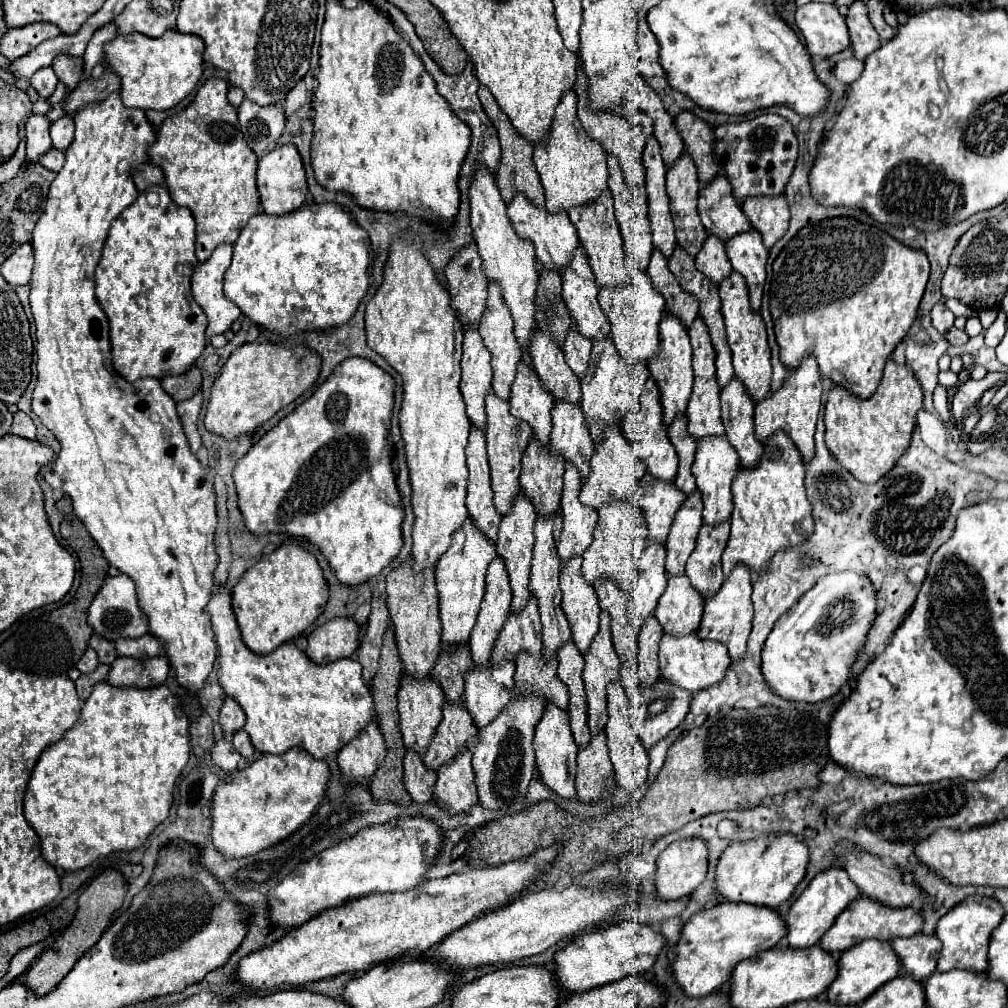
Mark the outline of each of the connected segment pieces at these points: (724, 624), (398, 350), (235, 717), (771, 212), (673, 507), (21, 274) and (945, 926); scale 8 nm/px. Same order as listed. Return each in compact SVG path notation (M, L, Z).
M739 564L723 582L721 590L705 600L703 620L699 624L697 636L701 640L717 640L723 642L729 650L731 662L739 662L747 652L747 636L751 634L751 620L753 620L753 604L751 604L751 572L747 566Z
M395 238L391 244L391 252L389 252L389 260L385 266L385 274L383 274L383 284L379 286L377 294L367 302L367 310L365 310L365 332L367 332L367 344L371 350L375 350L379 356L383 356L401 376L403 380L403 402L401 402L401 414L399 414L399 424L401 424L401 436L405 442L405 456L407 456L407 466L409 466L409 482L411 482L411 504L413 504L413 514L415 514L415 522L413 522L413 548L411 548L411 558L413 558L413 570L415 572L423 572L425 568L433 568L439 558L443 556L443 552L451 546L453 540L453 532L457 528L463 526L467 514L467 506L465 506L465 496L467 496L467 466L465 466L465 446L467 446L467 438L469 438L469 418L465 416L465 402L461 398L461 390L459 390L459 380L461 380L461 344L463 344L463 326L457 320L457 314L453 312L453 308L449 306L449 292L443 284L439 284L439 280L435 278L433 268L429 266L429 260L425 258L423 250L421 250L421 240L413 238L413 240L403 240L403 238Z
M229 696L225 698L223 706L221 706L221 712L219 712L219 724L223 728L223 732L227 734L233 734L237 730L241 730L245 726L245 712L241 710L241 706L231 700Z
M785 196L777 198L747 198L743 202L743 212L751 226L761 234L763 244L771 248L783 238L789 224L789 206Z
M647 474L639 480L639 492L635 494L635 498L647 520L647 540L663 544L669 534L671 522L683 504L685 494L673 484L655 480Z
M21 244L1 264L1 274L11 286L19 286L19 284L27 284L31 280L31 268L33 268L33 248L31 248L31 244Z
M969 896L963 900L963 904L957 904L939 920L939 926L935 934L943 942L941 956L937 962L937 972L947 972L953 968L959 970L987 970L987 944L991 938L991 932L1001 924L1005 912L1003 906L995 898L981 898L981 896Z

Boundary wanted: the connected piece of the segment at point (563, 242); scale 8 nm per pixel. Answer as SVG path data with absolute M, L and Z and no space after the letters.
M517 196L513 198L513 202L507 206L507 216L513 224L513 228L517 230L517 234L525 240L531 240L533 246L535 246L535 252L537 252L537 262L547 268L547 270L555 270L555 272L563 272L567 266L569 266L569 260L579 244L577 240L577 232L575 232L575 226L571 224L567 212L557 212L557 214L551 214L547 210L541 210L537 206L531 204L531 200L527 200L525 196Z

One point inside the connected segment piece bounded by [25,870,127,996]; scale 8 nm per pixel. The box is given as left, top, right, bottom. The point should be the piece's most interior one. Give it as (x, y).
(104, 895)

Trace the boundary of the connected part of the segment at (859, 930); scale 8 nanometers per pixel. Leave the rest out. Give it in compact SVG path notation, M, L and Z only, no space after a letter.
M859 896L837 916L835 924L821 938L821 946L831 954L841 954L867 938L893 940L897 936L915 936L921 928L923 928L921 910L917 910L917 908L883 908L883 904L875 904L875 900L863 900L863 896Z

